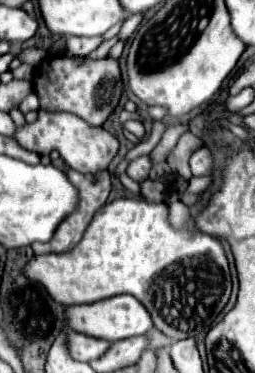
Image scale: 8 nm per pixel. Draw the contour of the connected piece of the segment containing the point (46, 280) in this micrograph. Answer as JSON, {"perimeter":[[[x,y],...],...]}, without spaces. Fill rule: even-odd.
{"perimeter":[[[119,198],[105,204],[71,252],[33,256],[27,264],[27,278],[41,282],[63,306],[91,304],[119,294],[135,296],[149,310],[155,328],[173,340],[195,338],[201,330],[209,328],[231,296],[231,274],[221,242],[199,232],[193,220],[183,228],[171,226],[169,206],[165,202],[147,202],[145,198]]]}

